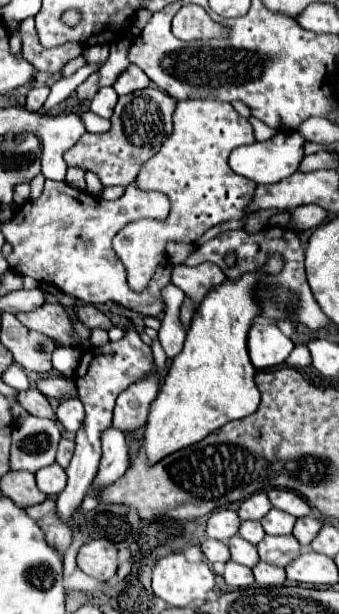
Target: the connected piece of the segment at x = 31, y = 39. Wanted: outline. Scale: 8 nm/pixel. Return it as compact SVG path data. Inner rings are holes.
M26 18L18 24L16 32L22 38L22 52L24 58L38 70L44 74L58 74L62 70L62 66L80 56L82 54L82 46L80 44L64 44L58 48L42 48L38 42L38 34L34 28L34 18Z

